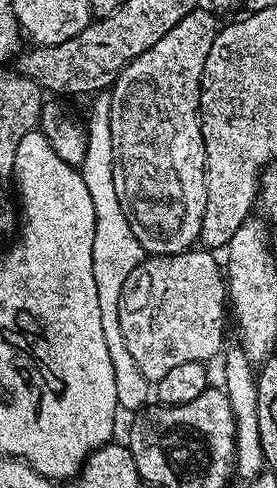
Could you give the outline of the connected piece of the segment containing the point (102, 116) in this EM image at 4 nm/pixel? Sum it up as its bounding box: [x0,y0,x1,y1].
[78,92,150,412]

